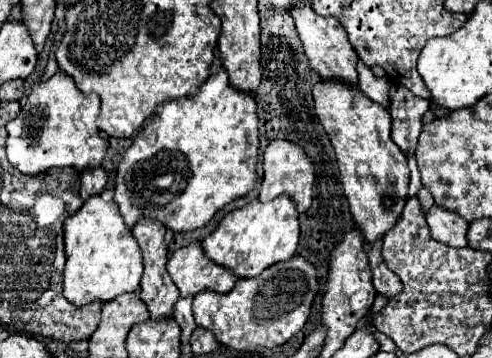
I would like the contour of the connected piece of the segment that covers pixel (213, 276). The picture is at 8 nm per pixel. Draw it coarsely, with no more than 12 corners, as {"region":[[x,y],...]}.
{"region":[[199,241],[173,251],[167,273],[181,297],[229,293],[233,271],[205,257]]}

